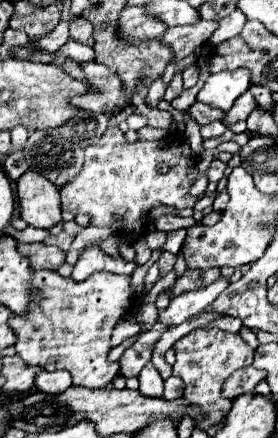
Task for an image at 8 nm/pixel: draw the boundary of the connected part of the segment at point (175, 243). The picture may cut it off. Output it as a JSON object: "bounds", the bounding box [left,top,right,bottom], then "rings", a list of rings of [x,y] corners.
{"bounds":[163,230,185,254],"rings":[[[185,230],[169,232],[169,238],[167,238],[167,242],[165,242],[163,250],[171,252],[171,254],[177,254],[177,252],[179,252],[179,248],[181,248],[181,244],[183,244],[183,240],[185,240]]]}

